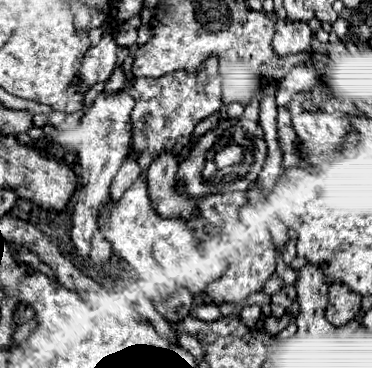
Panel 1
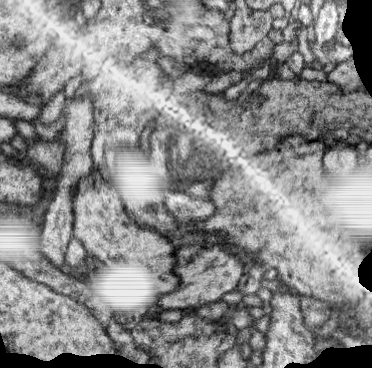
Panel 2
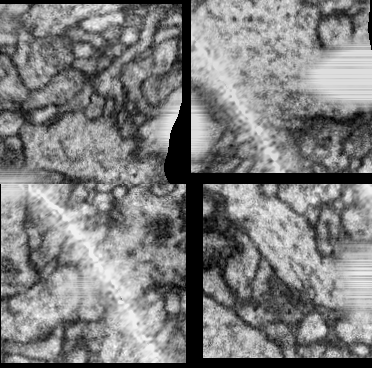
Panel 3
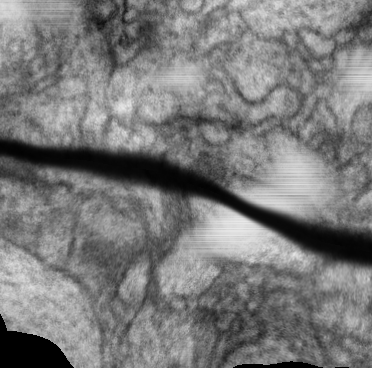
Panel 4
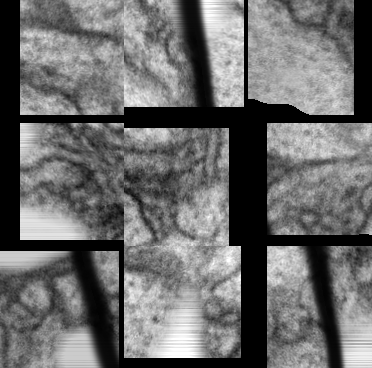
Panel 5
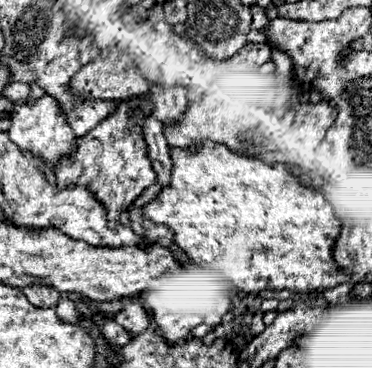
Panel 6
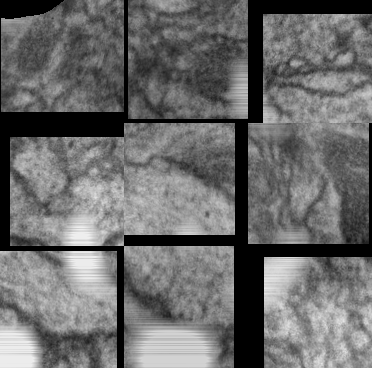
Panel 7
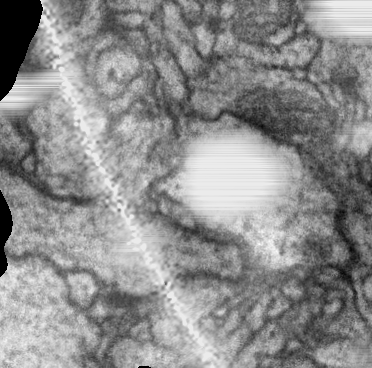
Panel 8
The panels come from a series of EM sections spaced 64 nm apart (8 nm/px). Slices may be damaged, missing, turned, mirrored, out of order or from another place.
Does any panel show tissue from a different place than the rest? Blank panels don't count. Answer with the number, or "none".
none

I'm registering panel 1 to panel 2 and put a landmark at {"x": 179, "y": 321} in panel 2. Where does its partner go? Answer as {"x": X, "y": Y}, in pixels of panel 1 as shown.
{"x": 223, "y": 321}

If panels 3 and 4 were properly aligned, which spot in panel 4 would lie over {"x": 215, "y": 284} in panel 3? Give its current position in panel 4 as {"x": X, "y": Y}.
{"x": 27, "y": 239}

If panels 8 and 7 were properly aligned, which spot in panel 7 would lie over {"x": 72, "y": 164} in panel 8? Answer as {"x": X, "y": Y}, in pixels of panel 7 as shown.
{"x": 15, "y": 208}

